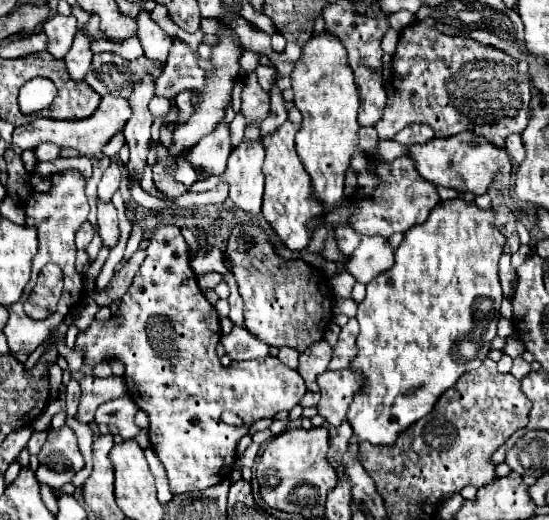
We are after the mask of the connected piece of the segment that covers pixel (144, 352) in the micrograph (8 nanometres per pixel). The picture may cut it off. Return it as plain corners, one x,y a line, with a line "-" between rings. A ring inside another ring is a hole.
159,224
151,234
149,234
149,246
147,246
147,256
139,268
139,272
135,274
133,278
133,284
129,286
129,290
125,292
125,296
121,298
121,304
119,304
119,318
121,322
117,324
115,318
111,318
107,324
99,324
97,320
93,320
93,324
81,332
77,336
77,348
85,352
85,364
89,368
93,368
95,364
103,362
103,360
111,360
111,358
117,358
125,364
125,384
127,384
127,392
129,396
133,398
133,402
149,416
149,442
155,450
155,454
159,456
159,460
163,462
165,466
165,472
167,472
167,478
169,478
169,486
171,486
171,494
177,496
177,494
185,494
185,492
195,492
195,490
205,490
209,486
215,486
223,480
227,480
235,468
235,458
237,458
237,442
249,432
249,428
253,426
253,422
261,420
261,418
273,418
277,412
281,410
291,410
293,406
299,404
301,396
307,392
305,388
305,382
303,378
299,376
297,370
291,370
287,366
283,366
277,358
271,358
271,356
265,356
265,358
257,358
257,360
243,360
243,362
233,362
231,366
221,366
217,354
215,354
215,346
219,342
219,336
221,336
221,328
219,328
219,318
217,318
217,312
215,308
207,302
207,298
203,296
203,292
199,290
197,286
197,280
195,280
195,272
191,270
191,264
189,264
189,248
181,236
181,230
179,226
175,224
-
225,410
231,410
235,412
241,420
243,420
243,428
233,428
233,426
227,426
221,422
221,414

